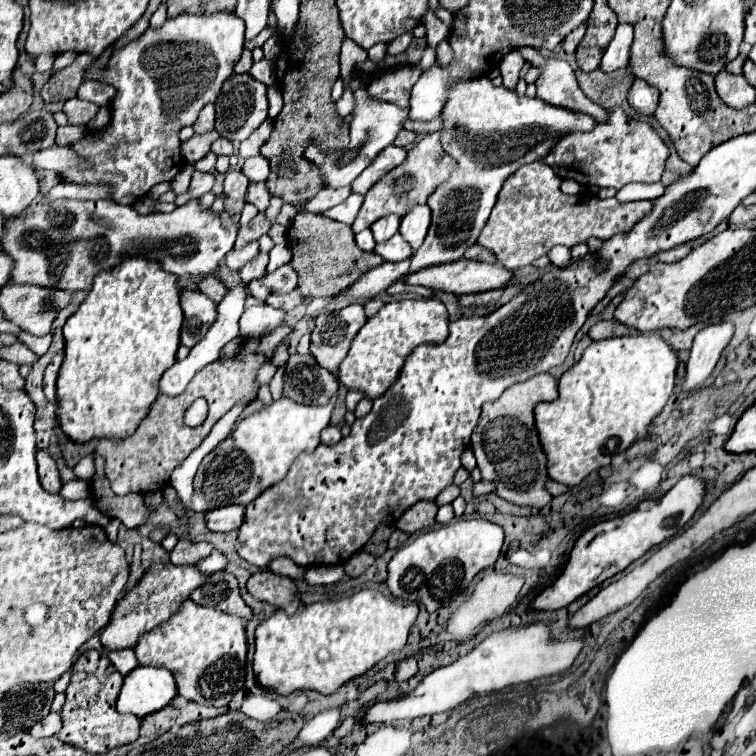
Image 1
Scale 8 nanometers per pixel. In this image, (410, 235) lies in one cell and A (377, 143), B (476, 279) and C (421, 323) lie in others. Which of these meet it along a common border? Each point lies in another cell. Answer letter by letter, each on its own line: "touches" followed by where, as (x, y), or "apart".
A: apart
B: apart
C: apart

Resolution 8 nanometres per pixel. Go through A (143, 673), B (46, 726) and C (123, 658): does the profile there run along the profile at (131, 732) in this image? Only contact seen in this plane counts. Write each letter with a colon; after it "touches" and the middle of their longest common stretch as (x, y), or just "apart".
A: touches (116, 704)
B: touches (62, 723)
C: touches (115, 666)

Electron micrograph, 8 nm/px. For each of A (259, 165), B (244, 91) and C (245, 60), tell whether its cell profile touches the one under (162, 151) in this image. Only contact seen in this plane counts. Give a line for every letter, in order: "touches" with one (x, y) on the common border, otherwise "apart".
A: apart
B: touches (222, 85)
C: touches (237, 60)

